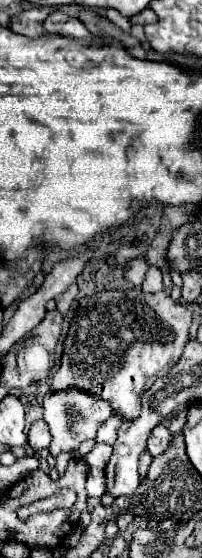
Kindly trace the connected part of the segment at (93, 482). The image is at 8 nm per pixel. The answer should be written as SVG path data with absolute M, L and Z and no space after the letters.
M90 468L86 490L88 490L90 498L100 498L104 494L104 490L106 490L106 476L104 476L102 468Z

